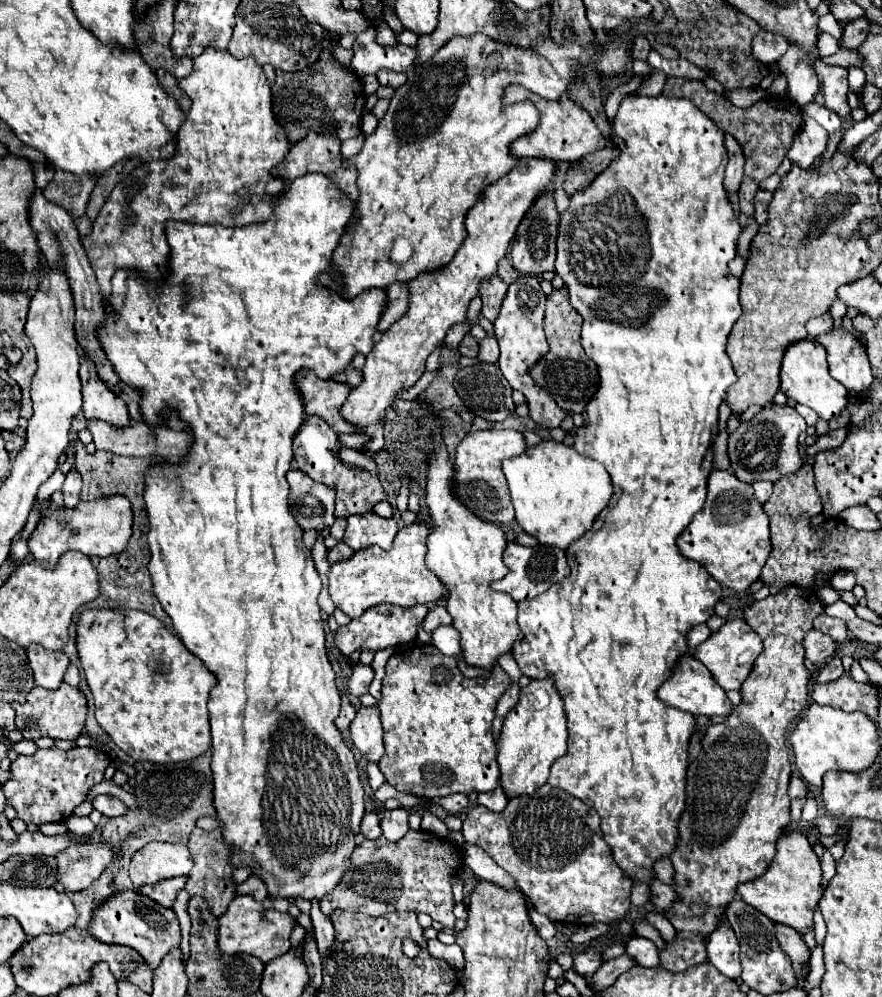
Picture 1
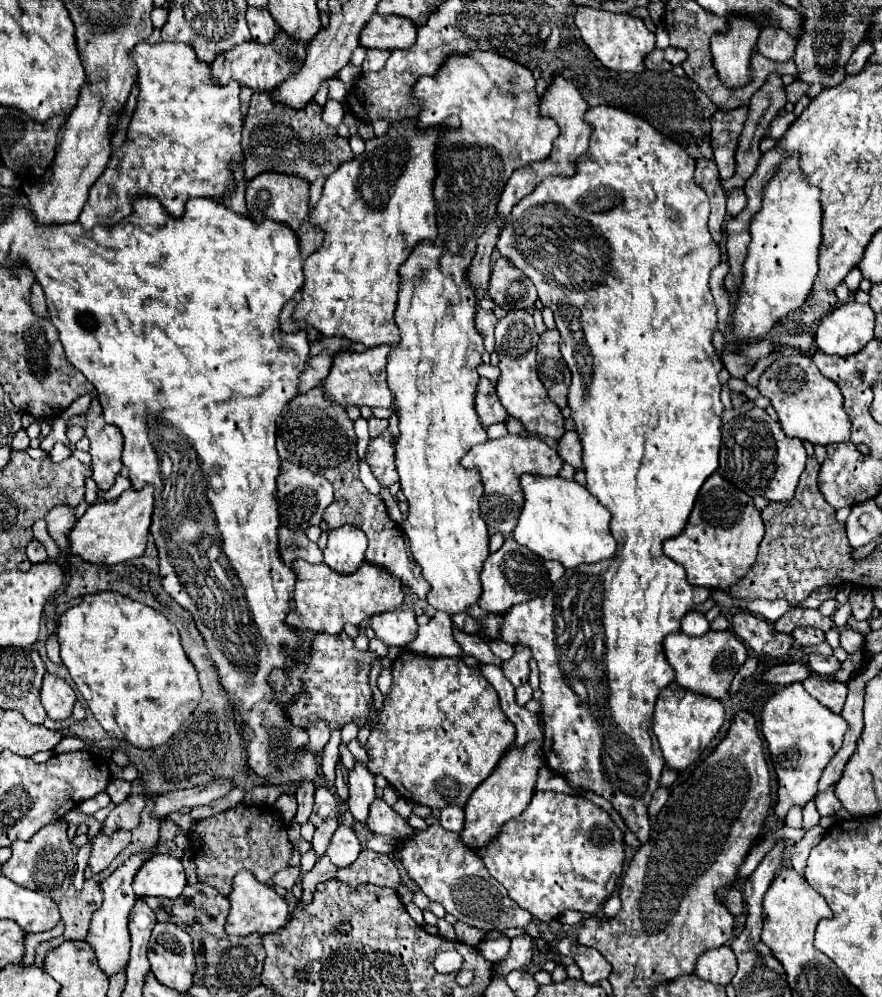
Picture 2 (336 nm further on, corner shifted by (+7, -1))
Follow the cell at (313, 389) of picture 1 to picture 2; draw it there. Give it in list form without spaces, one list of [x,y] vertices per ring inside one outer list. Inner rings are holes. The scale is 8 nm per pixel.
[[[378,345],[366,349],[362,353],[342,351],[334,355],[334,365],[330,375],[322,381],[322,389],[330,401],[346,405],[368,405],[368,407],[392,407],[392,391],[388,391],[388,383],[384,383],[384,363],[388,359],[388,351],[392,345]]]

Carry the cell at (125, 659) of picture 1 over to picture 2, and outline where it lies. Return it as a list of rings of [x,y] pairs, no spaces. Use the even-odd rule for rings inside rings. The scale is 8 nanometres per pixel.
[[[104,591],[104,593],[92,593],[92,595],[86,595],[82,597],[82,601],[74,607],[70,607],[68,611],[64,611],[60,615],[60,621],[58,621],[58,643],[60,643],[60,657],[62,657],[62,663],[66,665],[72,681],[76,683],[78,691],[82,693],[82,697],[86,699],[90,711],[94,713],[96,721],[110,733],[110,737],[116,737],[120,741],[126,741],[126,743],[132,743],[140,749],[152,749],[152,747],[158,747],[162,743],[166,743],[180,727],[182,723],[190,717],[190,713],[194,711],[194,707],[198,705],[200,701],[200,683],[198,683],[198,675],[196,675],[196,669],[194,665],[188,661],[182,645],[180,645],[180,637],[178,637],[178,629],[164,617],[164,613],[144,605],[144,603],[138,603],[138,601],[132,601],[130,597],[124,597],[120,593],[114,593],[114,591]]]

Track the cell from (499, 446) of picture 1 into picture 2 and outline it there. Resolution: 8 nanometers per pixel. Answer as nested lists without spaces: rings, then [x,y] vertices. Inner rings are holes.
[[[506,435],[502,439],[486,441],[480,445],[474,445],[466,457],[462,459],[464,467],[478,467],[482,483],[484,483],[484,495],[480,499],[480,513],[486,521],[486,527],[490,533],[502,533],[508,537],[514,527],[516,519],[524,505],[524,493],[520,487],[520,477],[524,473],[544,475],[544,477],[556,477],[564,465],[562,457],[556,449],[548,447],[538,437],[526,437],[526,435]]]

